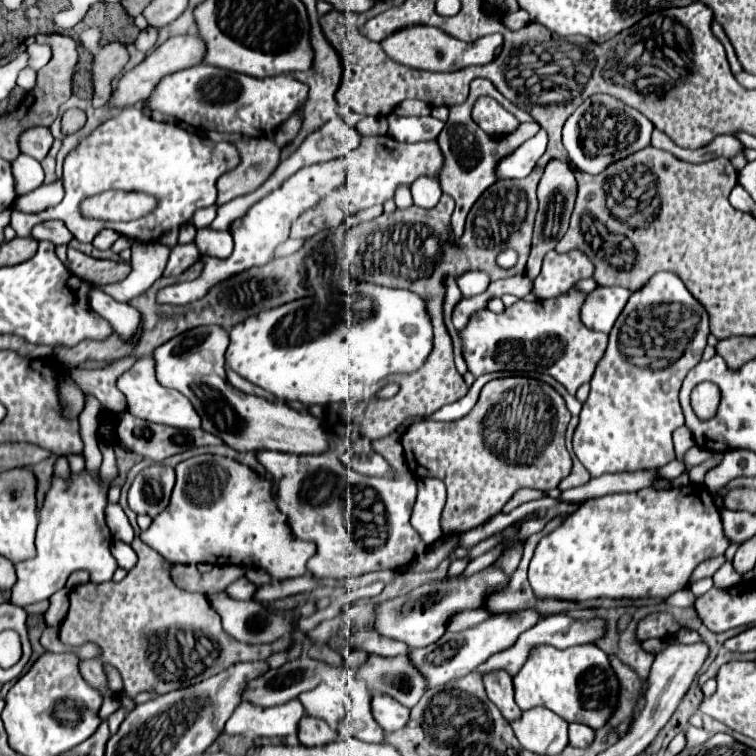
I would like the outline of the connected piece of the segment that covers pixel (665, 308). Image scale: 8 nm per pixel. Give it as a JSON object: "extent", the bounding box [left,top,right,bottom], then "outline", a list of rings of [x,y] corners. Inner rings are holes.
{"extent":[574,273,710,477],"outline":[[[656,273],[642,289],[630,295],[624,311],[610,331],[606,353],[592,375],[592,389],[582,405],[580,423],[574,431],[574,453],[592,477],[636,469],[658,469],[676,459],[672,431],[684,425],[678,391],[688,371],[702,359],[702,351],[710,335],[708,319],[706,309],[692,297],[682,279],[674,273]]]}

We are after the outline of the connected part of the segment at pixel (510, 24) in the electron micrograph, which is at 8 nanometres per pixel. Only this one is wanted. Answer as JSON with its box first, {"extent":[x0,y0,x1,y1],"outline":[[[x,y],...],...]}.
{"extent":[502,9,530,31],"outline":[[[520,9],[513,14],[506,14],[502,19],[503,24],[507,28],[514,31],[524,27],[526,24],[529,23],[529,21],[530,17],[527,11],[524,11],[524,9]]]}

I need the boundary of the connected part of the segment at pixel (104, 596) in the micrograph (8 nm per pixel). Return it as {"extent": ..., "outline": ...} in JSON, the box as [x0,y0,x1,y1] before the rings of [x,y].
{"extent":[60,537,292,709],"outline":[[[138,537],[132,541],[132,549],[138,555],[138,563],[124,581],[120,583],[84,583],[78,585],[70,593],[70,611],[60,625],[60,639],[66,645],[84,645],[88,641],[100,645],[102,657],[82,661],[80,671],[82,677],[102,693],[108,693],[106,689],[106,675],[102,671],[102,663],[114,665],[122,679],[124,679],[124,691],[126,697],[120,697],[122,707],[130,709],[130,699],[136,697],[142,691],[154,691],[160,683],[160,675],[154,671],[154,663],[148,657],[150,651],[150,637],[164,637],[170,629],[184,629],[184,631],[198,631],[200,635],[210,635],[212,653],[206,657],[184,657],[184,673],[178,673],[180,679],[176,679],[178,687],[194,685],[202,679],[208,679],[210,675],[238,663],[238,661],[256,661],[256,659],[268,659],[272,653],[282,653],[292,647],[292,639],[282,637],[274,643],[266,645],[248,645],[240,643],[234,637],[226,635],[220,623],[220,615],[210,607],[206,597],[202,593],[188,593],[184,589],[178,589],[166,567],[162,567],[162,555],[154,551],[152,547],[146,547]]]}

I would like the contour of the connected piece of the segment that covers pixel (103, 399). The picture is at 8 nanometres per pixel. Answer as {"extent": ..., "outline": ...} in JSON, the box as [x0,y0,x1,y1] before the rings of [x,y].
{"extent":[72,357,136,413],"outline":[[[124,357],[120,361],[114,361],[112,365],[108,365],[106,369],[72,369],[72,379],[78,383],[78,387],[88,393],[94,395],[104,409],[112,411],[112,413],[124,413],[126,411],[126,397],[116,389],[116,379],[132,367],[136,359],[134,357]]]}

